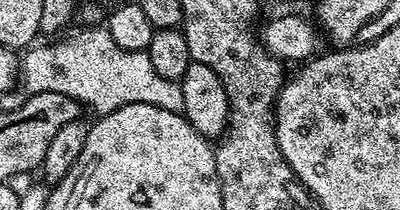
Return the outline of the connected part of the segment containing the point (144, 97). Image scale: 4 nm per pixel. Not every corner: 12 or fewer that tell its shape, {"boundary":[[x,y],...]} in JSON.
{"boundary":[[106,27],[29,48],[27,94],[183,113],[179,82]]}

